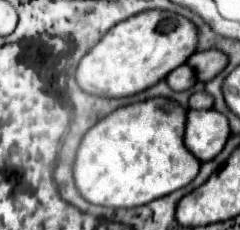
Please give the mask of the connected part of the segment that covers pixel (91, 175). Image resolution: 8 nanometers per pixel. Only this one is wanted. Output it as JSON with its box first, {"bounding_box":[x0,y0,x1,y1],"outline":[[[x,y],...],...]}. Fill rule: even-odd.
{"bounding_box":[74,98,200,208],"outline":[[[150,98],[144,102],[134,102],[128,106],[122,106],[118,110],[114,110],[112,114],[108,114],[104,120],[100,120],[96,126],[92,126],[82,142],[80,148],[76,152],[74,158],[74,184],[80,192],[80,196],[84,200],[88,200],[90,204],[96,206],[108,206],[108,208],[134,208],[134,206],[142,206],[148,204],[156,198],[168,196],[178,188],[184,188],[186,184],[190,184],[194,180],[194,176],[198,174],[200,162],[188,154],[188,150],[184,148],[184,114],[186,108],[182,106],[174,106],[170,112],[164,110],[164,104],[168,100],[164,98]]]}

